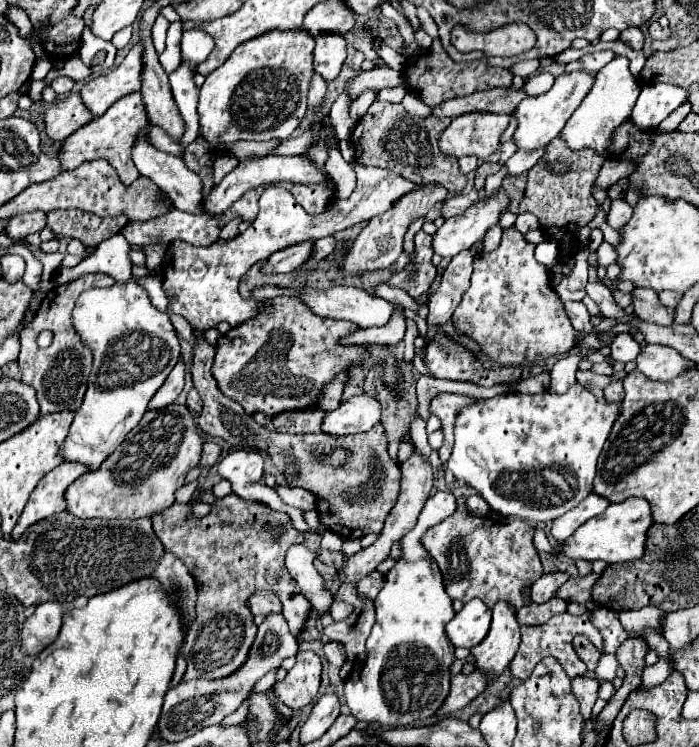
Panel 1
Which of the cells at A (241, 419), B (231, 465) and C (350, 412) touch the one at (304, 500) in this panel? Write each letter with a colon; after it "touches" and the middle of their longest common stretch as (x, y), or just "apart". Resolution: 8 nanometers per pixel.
A: touches (305, 490)
B: touches (286, 503)
C: apart

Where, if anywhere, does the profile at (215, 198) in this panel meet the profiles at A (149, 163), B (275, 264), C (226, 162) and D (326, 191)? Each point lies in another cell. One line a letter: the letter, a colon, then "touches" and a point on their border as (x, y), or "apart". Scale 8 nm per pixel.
A: touches (204, 206)
B: apart
C: touches (226, 174)
D: touches (303, 183)

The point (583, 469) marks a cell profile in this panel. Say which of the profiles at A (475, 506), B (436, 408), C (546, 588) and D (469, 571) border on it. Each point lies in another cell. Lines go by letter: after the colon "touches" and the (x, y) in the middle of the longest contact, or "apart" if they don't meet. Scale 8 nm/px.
A: touches (485, 501)
B: touches (452, 428)
C: apart
D: touches (522, 519)

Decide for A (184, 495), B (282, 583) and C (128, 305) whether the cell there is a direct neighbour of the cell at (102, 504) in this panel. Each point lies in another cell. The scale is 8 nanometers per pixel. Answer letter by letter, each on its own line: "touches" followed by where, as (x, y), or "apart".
A: touches (175, 491)
B: touches (163, 511)
C: touches (121, 442)

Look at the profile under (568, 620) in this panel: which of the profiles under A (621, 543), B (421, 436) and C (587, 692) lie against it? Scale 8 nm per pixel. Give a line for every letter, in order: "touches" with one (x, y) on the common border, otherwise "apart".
A: apart
B: apart
C: touches (579, 676)

